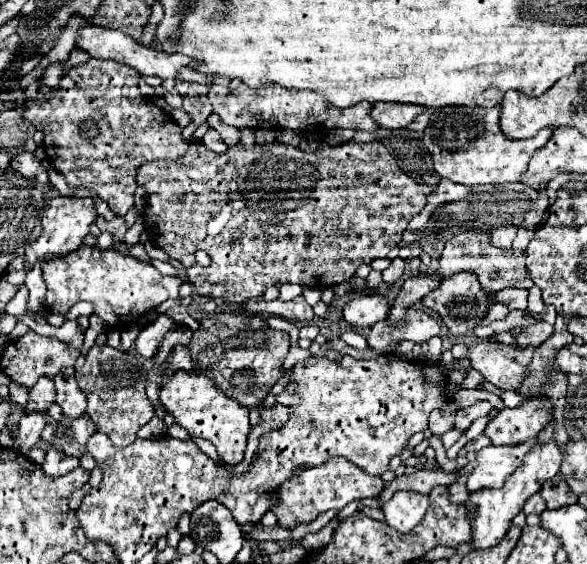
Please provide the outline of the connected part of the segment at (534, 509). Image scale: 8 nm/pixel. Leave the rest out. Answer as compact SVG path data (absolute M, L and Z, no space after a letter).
M533 494L533 496L525 502L525 508L523 508L525 514L541 514L543 510L545 510L545 502L543 502L543 498L541 498L539 494Z

